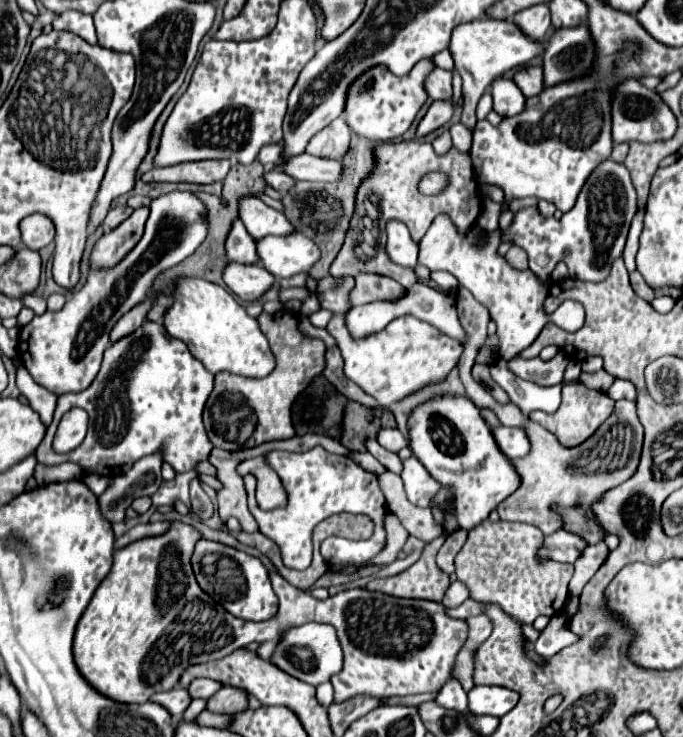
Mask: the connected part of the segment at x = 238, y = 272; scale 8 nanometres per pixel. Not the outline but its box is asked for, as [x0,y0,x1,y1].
[224,263,274,301]

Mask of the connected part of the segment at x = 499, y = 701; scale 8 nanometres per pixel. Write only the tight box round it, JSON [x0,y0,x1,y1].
[468,685,520,717]

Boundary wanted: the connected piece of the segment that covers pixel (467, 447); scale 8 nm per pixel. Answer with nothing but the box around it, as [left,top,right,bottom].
[408,393,520,529]

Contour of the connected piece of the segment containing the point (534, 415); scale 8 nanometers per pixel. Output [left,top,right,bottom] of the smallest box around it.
[530,381,610,447]

